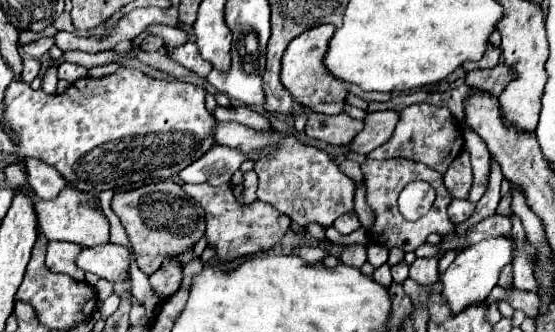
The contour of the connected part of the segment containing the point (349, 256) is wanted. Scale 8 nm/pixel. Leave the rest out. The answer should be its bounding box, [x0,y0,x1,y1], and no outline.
[339,246,367,268]

